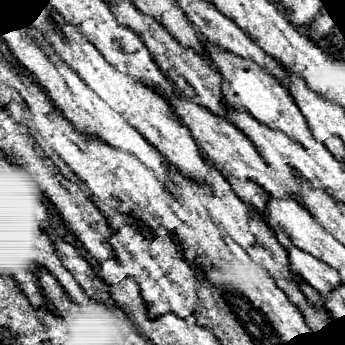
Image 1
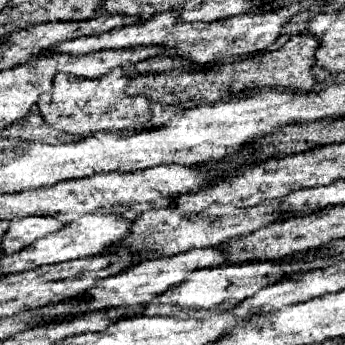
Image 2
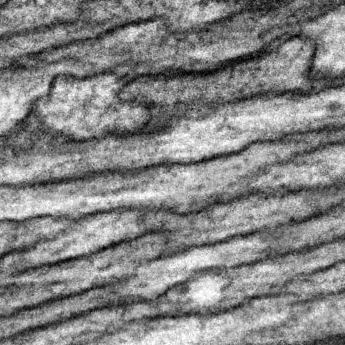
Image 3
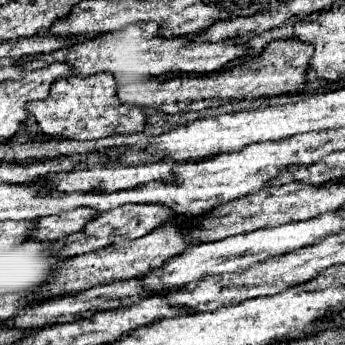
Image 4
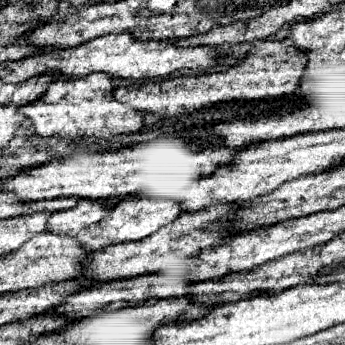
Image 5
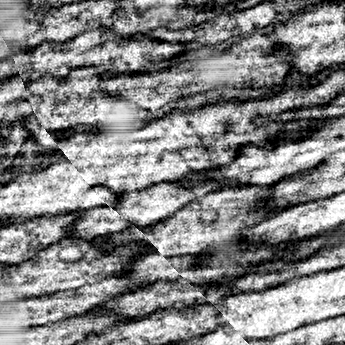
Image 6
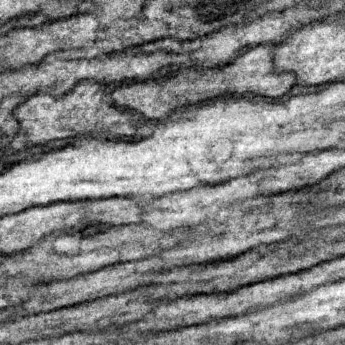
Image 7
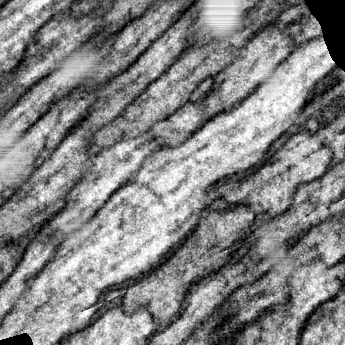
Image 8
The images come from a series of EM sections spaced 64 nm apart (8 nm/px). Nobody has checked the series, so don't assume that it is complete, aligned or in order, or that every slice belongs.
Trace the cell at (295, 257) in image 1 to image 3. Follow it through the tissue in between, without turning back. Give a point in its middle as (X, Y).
(42, 229)

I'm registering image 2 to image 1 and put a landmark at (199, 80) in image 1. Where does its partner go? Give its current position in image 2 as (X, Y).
(239, 251)

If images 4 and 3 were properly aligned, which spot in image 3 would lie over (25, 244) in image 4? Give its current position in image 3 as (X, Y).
(25, 244)

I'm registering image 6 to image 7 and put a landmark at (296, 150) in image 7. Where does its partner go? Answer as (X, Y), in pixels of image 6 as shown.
(289, 141)

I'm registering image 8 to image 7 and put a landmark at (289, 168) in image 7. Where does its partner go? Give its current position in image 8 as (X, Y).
(63, 238)

